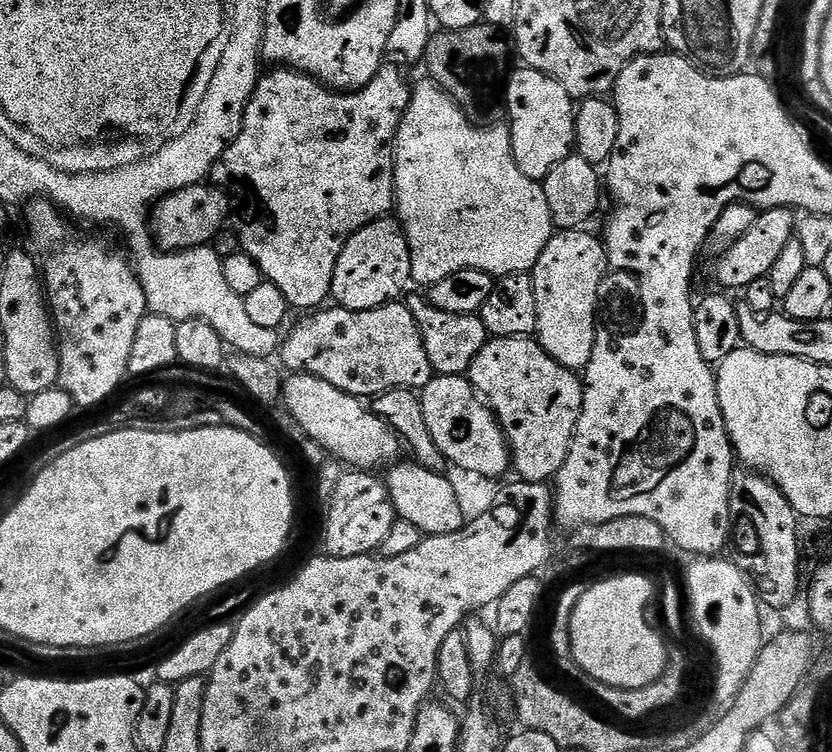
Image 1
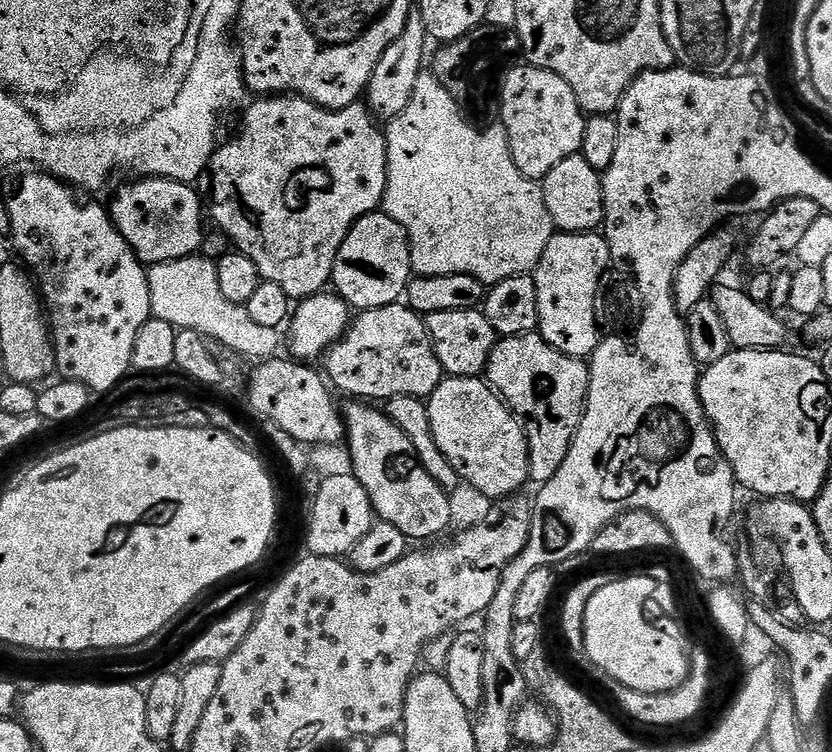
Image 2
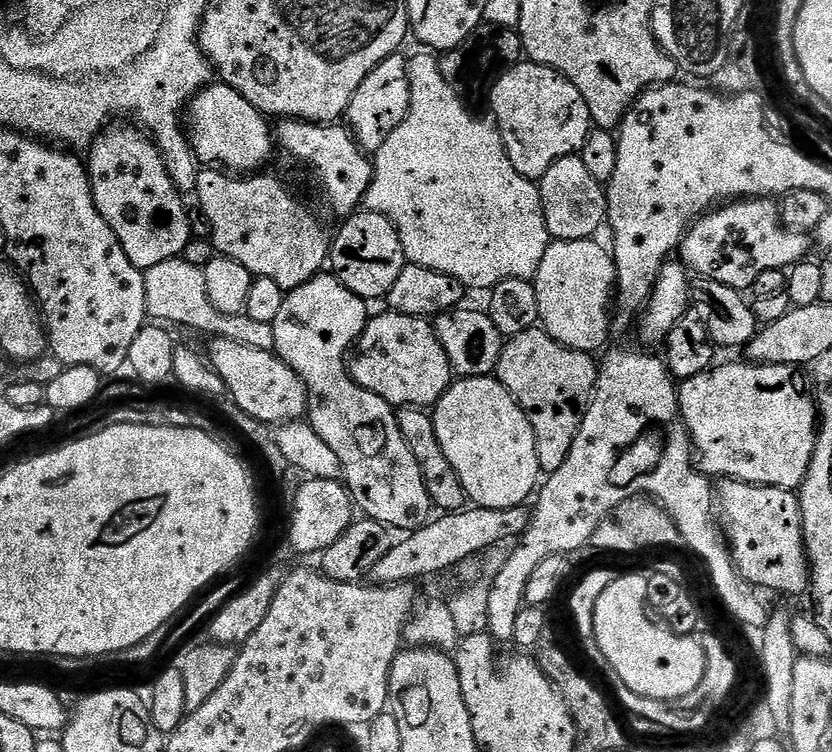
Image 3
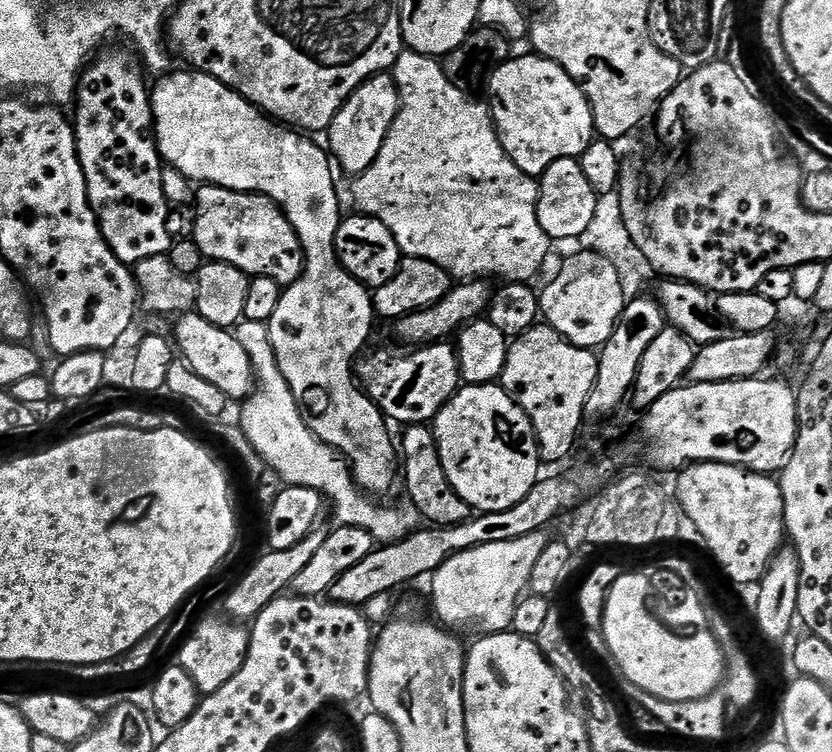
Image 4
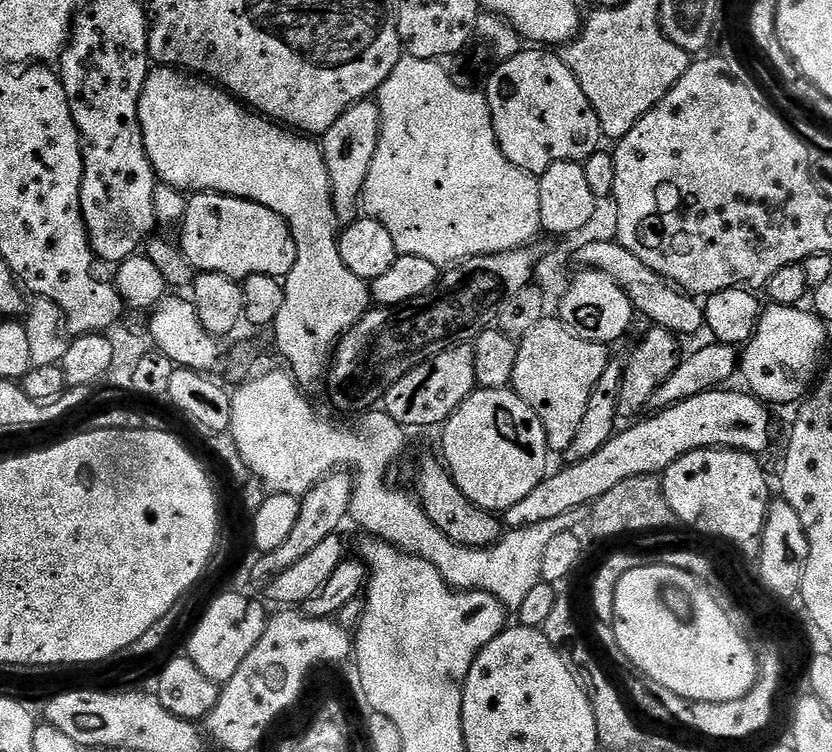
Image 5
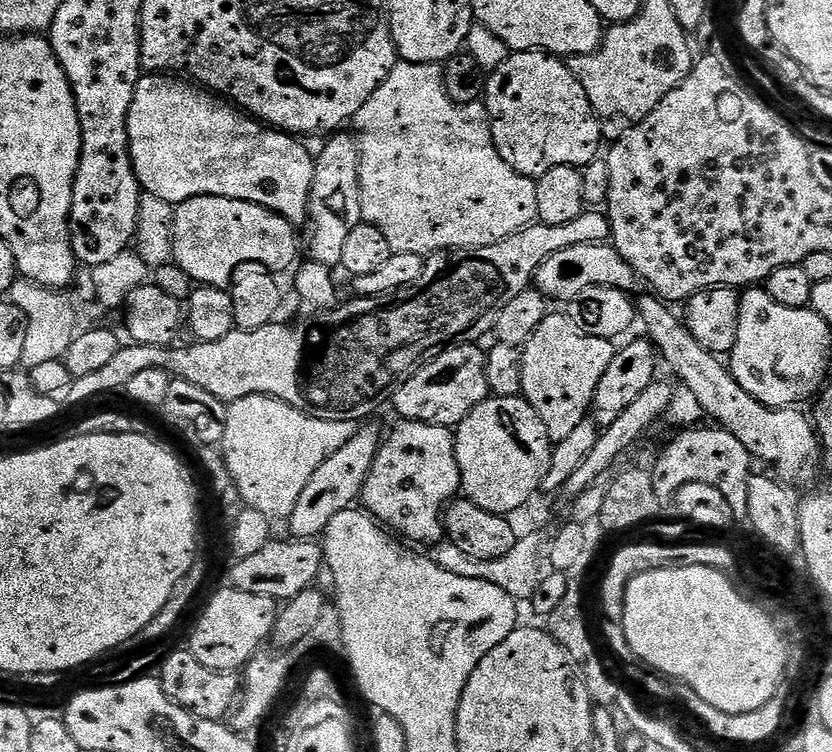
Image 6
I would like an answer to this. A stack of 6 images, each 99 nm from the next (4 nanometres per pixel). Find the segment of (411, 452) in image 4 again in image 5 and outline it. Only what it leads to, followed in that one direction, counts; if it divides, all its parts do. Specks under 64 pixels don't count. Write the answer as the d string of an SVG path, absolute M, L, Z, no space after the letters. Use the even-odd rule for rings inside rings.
M432 456L422 457L420 469L416 472L415 495L430 522L434 522L434 526L438 526L438 530L442 530L442 534L446 534L446 538L450 538L450 542L455 544L471 548L488 548L497 544L502 535L501 521L485 508L470 502L470 498L466 498L466 494L458 490L458 486L448 475L447 467L437 457L436 460Z

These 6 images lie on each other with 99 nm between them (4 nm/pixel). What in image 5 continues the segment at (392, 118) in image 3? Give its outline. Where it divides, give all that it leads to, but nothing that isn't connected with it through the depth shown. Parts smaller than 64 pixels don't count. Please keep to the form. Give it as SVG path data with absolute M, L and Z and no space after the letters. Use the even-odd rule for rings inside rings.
M372 98L360 100L347 108L342 118L338 118L338 122L334 122L334 126L330 126L330 130L323 133L322 151L330 178L332 206L341 225L349 225L361 215L360 195L364 189L366 174L370 174L370 162L374 162L378 137L380 137L380 106Z

